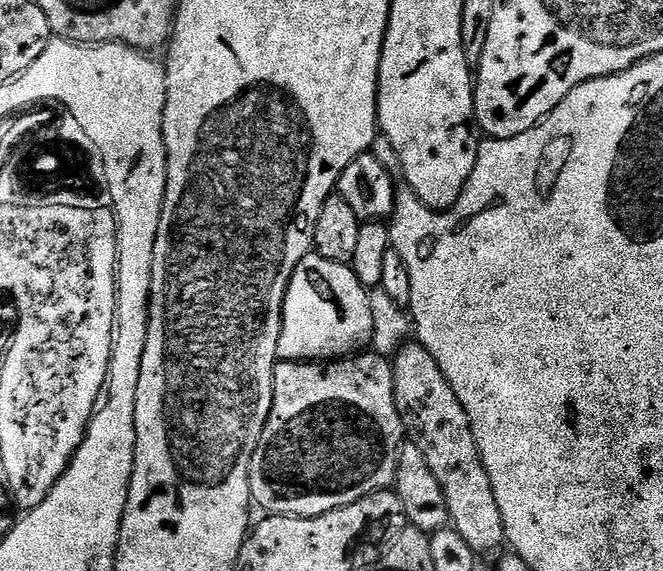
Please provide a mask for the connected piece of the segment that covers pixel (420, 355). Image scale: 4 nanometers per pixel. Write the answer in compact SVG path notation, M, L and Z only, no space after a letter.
M419 342L403 344L396 351L391 366L394 398L400 420L404 424L404 431L411 444L418 446L418 450L422 450L422 458L426 458L426 466L434 470L434 478L438 478L438 486L442 486L451 527L455 528L458 534L462 534L462 538L466 538L468 545L477 554L494 551L499 544L505 543L502 510L498 510L498 501L494 499L494 486L490 486L490 478L478 454L478 446L474 442L474 434L470 430L470 422L466 418L466 410L462 402L458 402L450 382L446 382L442 370L438 370L438 362L430 358L430 350L423 348Z

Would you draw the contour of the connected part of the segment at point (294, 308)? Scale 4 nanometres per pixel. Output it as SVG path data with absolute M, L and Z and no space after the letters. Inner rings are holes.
M309 254L298 262L288 283L284 299L284 321L280 324L277 357L284 362L335 362L367 349L374 334L374 317L370 314L369 289L347 264L330 262Z

